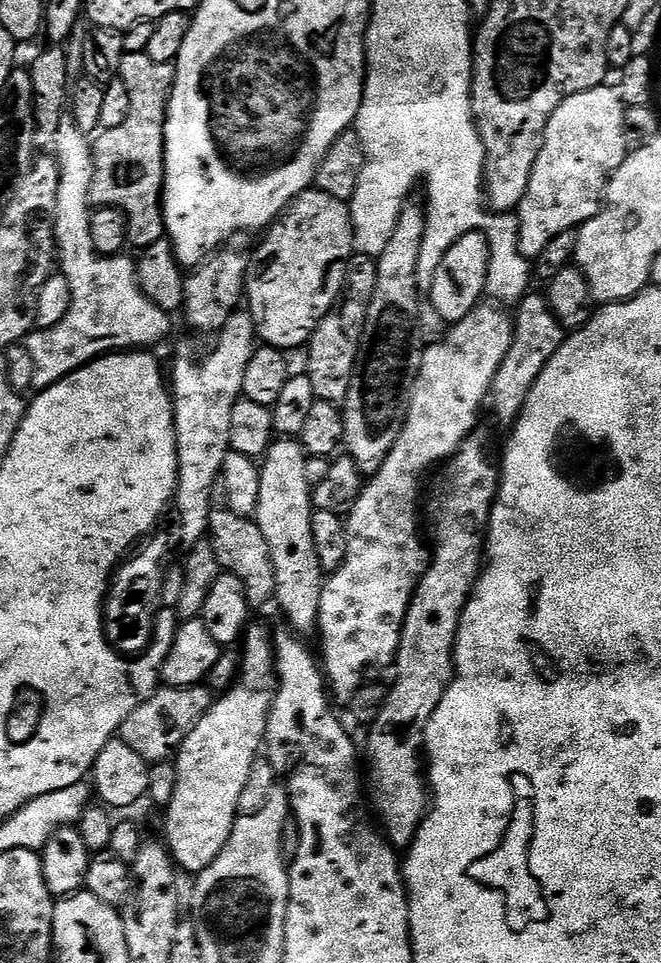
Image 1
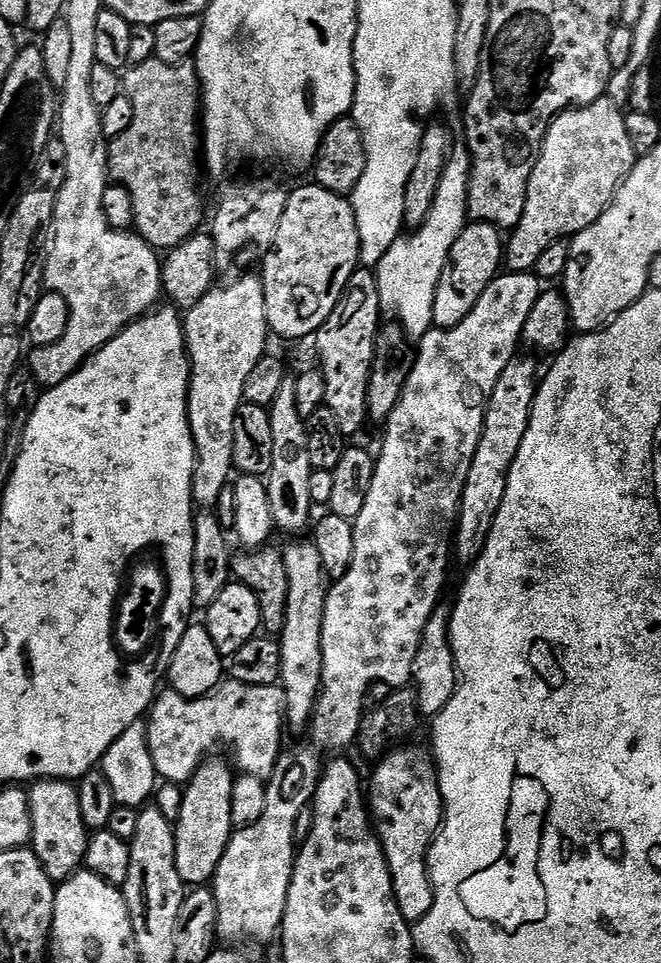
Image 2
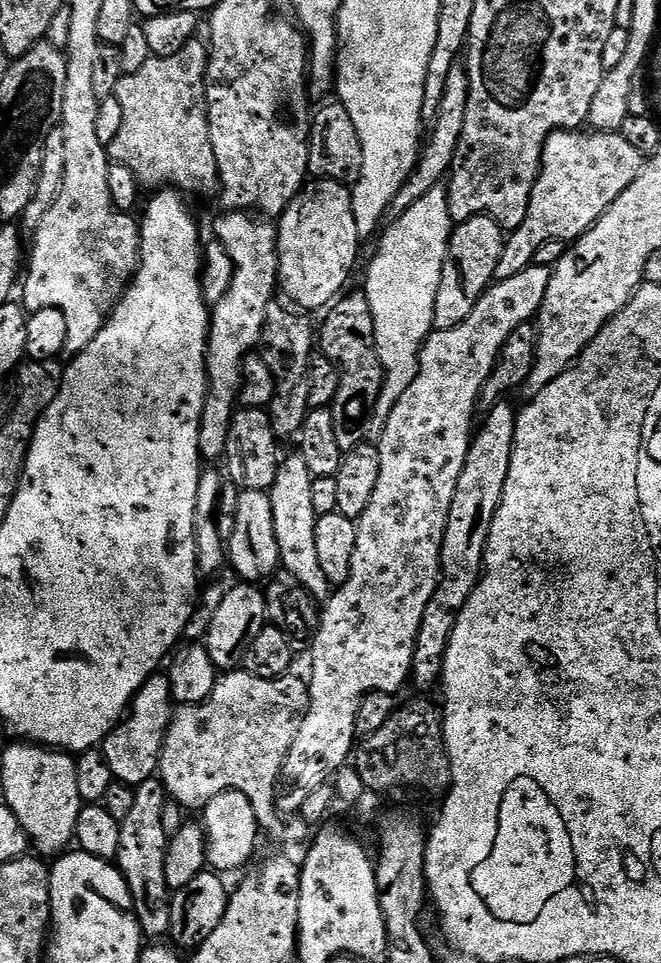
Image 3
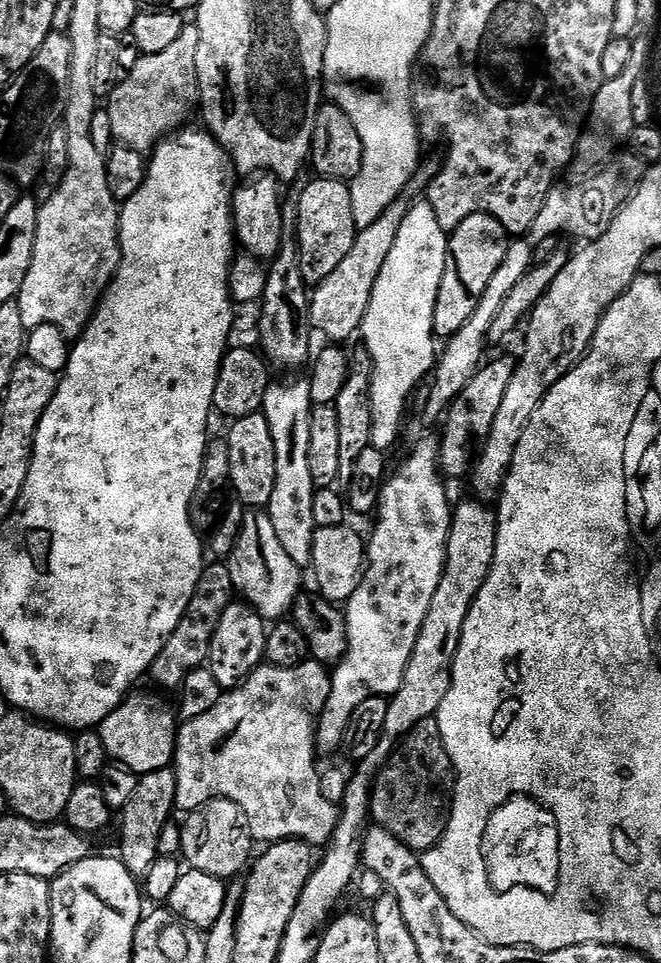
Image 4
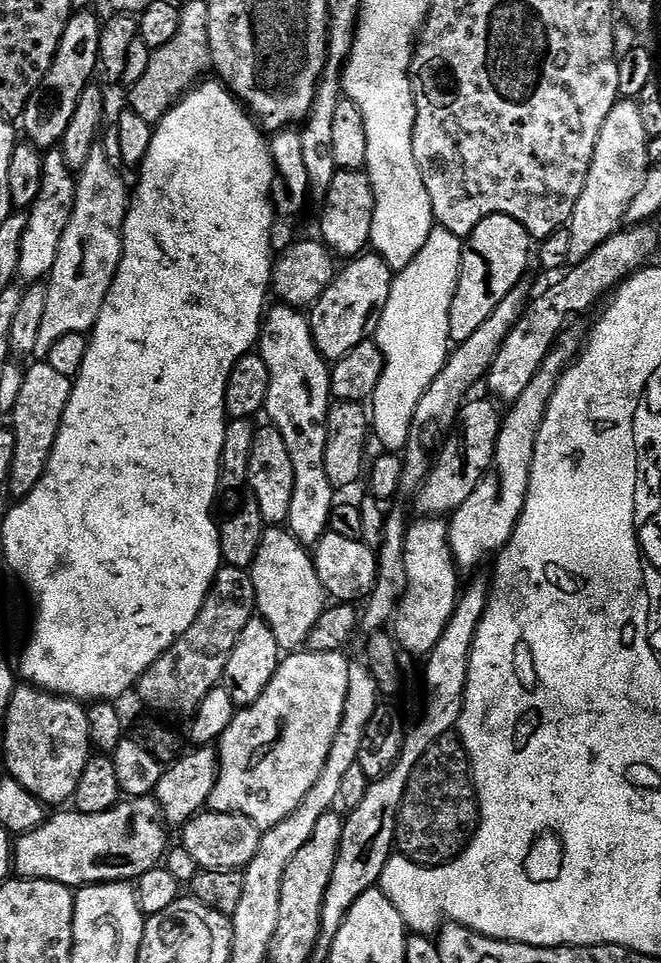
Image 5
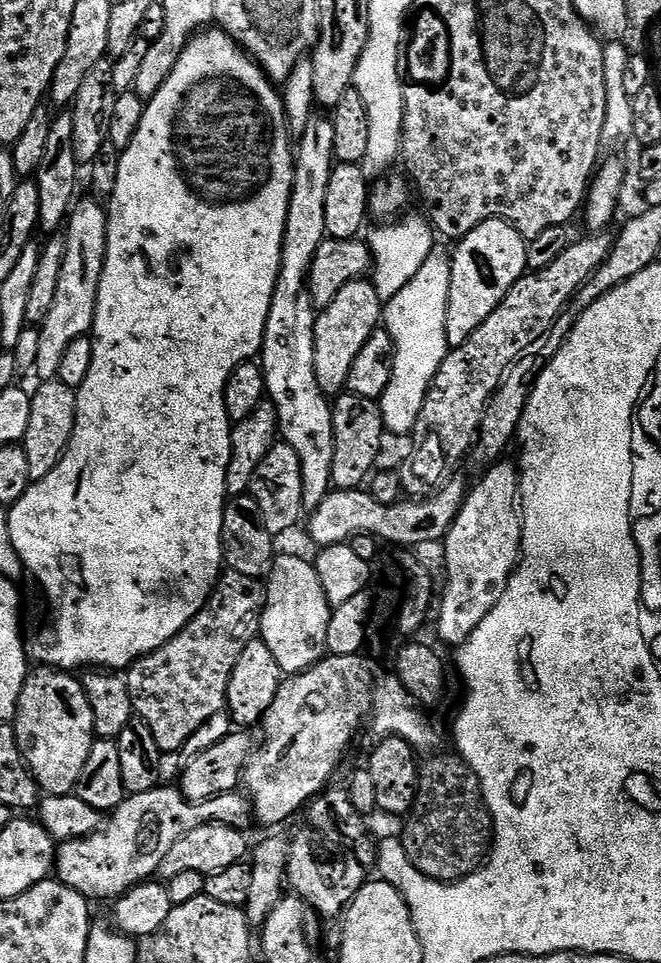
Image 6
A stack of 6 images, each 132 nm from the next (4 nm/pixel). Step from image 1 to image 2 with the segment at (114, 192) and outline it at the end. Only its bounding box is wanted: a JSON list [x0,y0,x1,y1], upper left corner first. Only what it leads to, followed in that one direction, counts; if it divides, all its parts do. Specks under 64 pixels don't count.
[108,58,206,250]

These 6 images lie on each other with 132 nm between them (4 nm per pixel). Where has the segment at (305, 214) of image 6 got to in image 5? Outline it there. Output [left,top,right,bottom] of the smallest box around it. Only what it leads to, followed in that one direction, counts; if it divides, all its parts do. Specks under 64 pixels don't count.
[258,302,334,546]

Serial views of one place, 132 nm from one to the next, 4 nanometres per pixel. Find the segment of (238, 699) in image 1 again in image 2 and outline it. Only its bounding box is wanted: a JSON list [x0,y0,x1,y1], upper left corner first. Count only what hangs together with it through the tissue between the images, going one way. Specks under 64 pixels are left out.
[174,758,234,886]

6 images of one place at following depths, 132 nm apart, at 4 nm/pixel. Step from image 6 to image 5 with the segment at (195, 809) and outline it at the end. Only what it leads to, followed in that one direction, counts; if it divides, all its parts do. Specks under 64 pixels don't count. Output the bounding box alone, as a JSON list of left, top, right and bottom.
[14,796,170,890]

